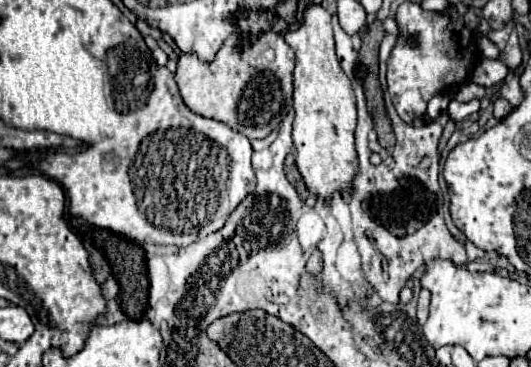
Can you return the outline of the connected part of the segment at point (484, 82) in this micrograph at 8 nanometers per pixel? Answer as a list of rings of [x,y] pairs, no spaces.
[[[481,58],[477,62],[477,66],[473,68],[471,80],[483,88],[501,84],[509,74],[509,68],[501,62],[501,60],[489,60],[489,58]]]

